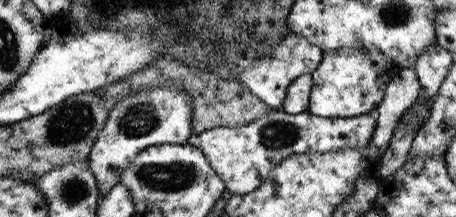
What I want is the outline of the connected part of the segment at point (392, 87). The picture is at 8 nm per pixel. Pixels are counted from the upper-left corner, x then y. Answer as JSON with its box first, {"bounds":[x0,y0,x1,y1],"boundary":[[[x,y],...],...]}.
{"bounds":[372,68,421,155],"boundary":[[[403,68],[399,75],[387,83],[384,99],[375,110],[378,127],[372,141],[373,145],[380,149],[381,155],[389,147],[398,121],[417,102],[420,93],[421,85],[413,68]]]}

